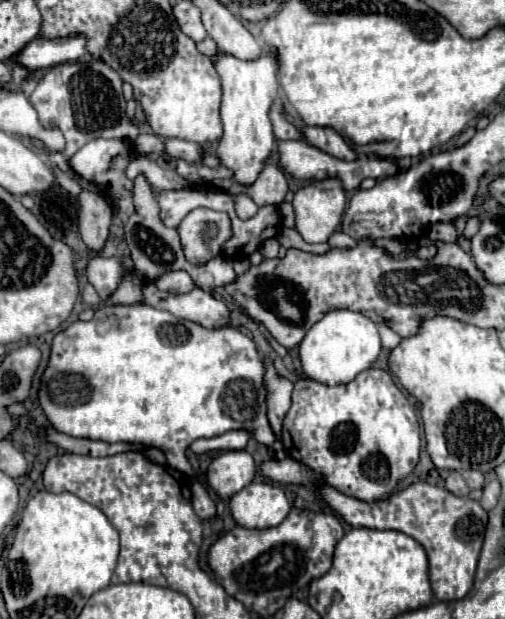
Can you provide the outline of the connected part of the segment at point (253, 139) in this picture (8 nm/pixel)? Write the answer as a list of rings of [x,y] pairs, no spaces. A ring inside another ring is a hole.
[[[271,51],[255,61],[241,61],[231,55],[219,55],[215,69],[223,83],[223,101],[221,101],[223,135],[217,143],[215,153],[221,165],[231,169],[235,183],[253,185],[265,167],[265,159],[275,149],[275,135],[269,119],[269,107],[279,95],[277,59]]]

